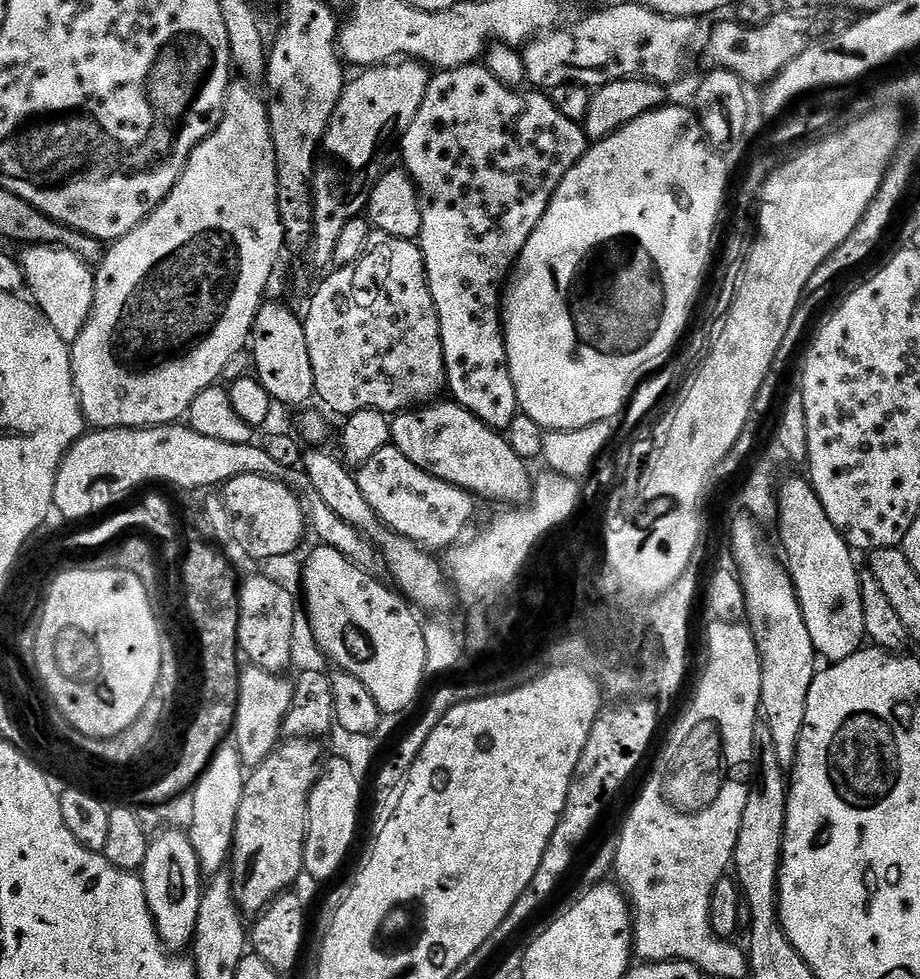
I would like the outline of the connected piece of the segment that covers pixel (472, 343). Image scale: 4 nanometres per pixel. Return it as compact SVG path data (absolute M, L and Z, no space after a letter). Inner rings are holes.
M468 64L465 68L449 68L440 70L429 79L426 98L422 98L422 106L418 106L418 114L414 114L414 122L410 122L410 130L406 130L404 140L400 143L399 151L404 152L403 167L406 169L412 181L420 193L420 209L422 210L422 230L418 237L418 243L422 250L422 258L428 275L430 294L434 298L434 306L438 310L438 326L442 334L442 350L446 358L446 374L448 382L447 391L452 391L451 399L461 404L466 410L470 410L486 426L497 430L506 430L510 422L518 415L520 403L514 390L514 378L510 378L510 366L506 354L506 342L504 341L504 325L502 323L502 293L504 285L511 273L516 259L520 257L522 246L534 234L534 226L542 222L542 214L546 214L546 206L554 198L562 178L578 163L588 151L590 141L583 127L577 121L566 118L554 106L551 95L540 90L517 90L508 87L488 71L484 66Z

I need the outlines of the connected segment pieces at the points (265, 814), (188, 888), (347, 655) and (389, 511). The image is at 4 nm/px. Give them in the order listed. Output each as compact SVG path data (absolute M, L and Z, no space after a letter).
M285 739L276 745L269 756L247 773L244 797L238 806L236 829L232 839L230 875L232 889L236 891L236 904L241 913L259 914L276 899L289 891L288 888L304 872L304 839L308 829L308 799L312 788L320 781L320 773L326 767L326 755L319 739Z
M165 827L156 832L148 841L146 862L138 875L146 890L146 906L156 923L160 941L169 952L183 953L191 945L198 926L198 906L202 895L200 863L187 831Z
M316 546L304 560L302 604L308 607L308 624L312 627L317 646L336 663L335 667L339 671L349 672L358 678L358 682L362 682L362 686L366 686L366 690L370 690L374 702L378 702L380 713L404 712L415 702L426 680L424 625L420 620L416 621L417 613L413 605L399 591L393 590L387 583L379 584L376 578L373 573L365 572L338 554L338 550Z
M395 446L378 450L374 458L359 465L358 479L366 502L370 502L381 522L425 550L450 547L465 535L463 532L467 530L468 523L476 516L476 496L414 466L414 462L410 462L410 458Z

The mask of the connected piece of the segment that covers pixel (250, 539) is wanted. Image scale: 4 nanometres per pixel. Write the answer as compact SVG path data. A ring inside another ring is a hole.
M246 474L227 480L222 486L222 495L226 514L230 518L232 544L240 547L252 560L276 560L279 556L288 556L299 546L304 532L306 536L304 507L300 505L300 497L283 480L271 480L265 476Z

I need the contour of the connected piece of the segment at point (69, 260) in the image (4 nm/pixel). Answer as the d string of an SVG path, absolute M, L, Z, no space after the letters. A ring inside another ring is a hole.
M28 246L21 252L24 253L19 253L18 259L24 271L27 291L32 291L32 303L46 314L46 322L54 326L58 338L71 346L76 335L86 326L94 302L96 273L93 265L70 249L59 246Z

